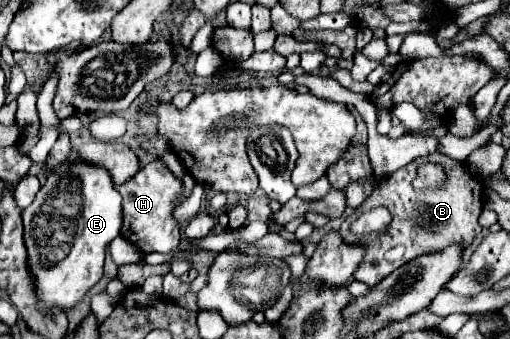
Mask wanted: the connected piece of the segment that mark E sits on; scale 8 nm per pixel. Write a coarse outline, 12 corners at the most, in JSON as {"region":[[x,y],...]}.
{"region":[[67,160],[21,218],[41,314],[103,278],[121,194]]}

